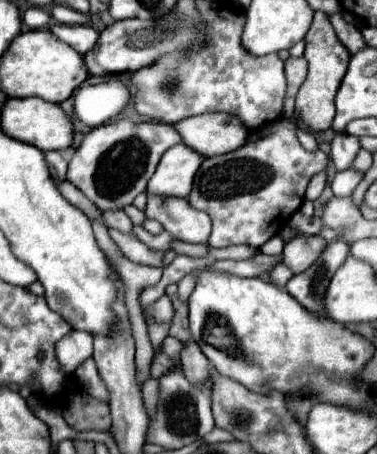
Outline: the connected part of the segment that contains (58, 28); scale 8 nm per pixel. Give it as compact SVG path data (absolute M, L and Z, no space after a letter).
M53 24L51 32L63 40L65 44L69 44L71 48L75 48L79 54L87 54L99 40L99 32L93 30L91 26L67 26L67 24Z

